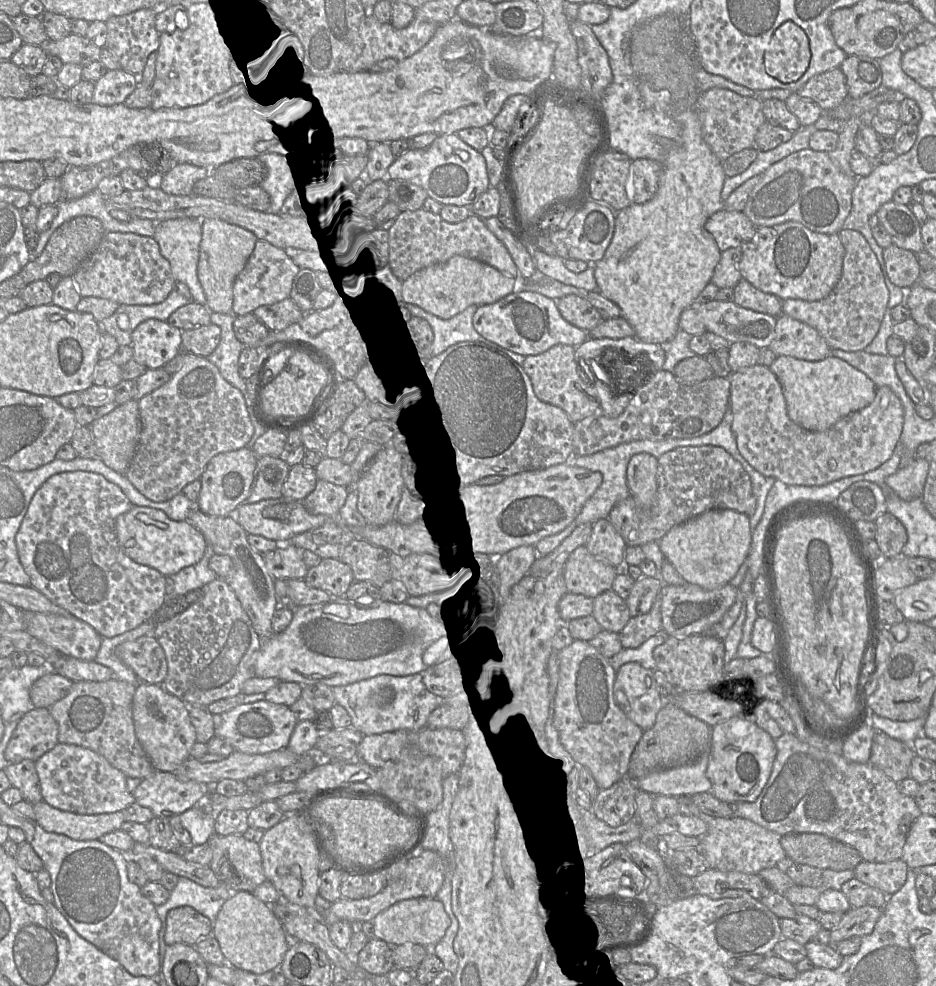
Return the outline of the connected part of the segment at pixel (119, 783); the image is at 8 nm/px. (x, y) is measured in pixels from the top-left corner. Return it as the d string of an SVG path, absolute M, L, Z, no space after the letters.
M58 743L35 761L43 801L77 814L101 814L122 811L135 802L127 790L127 776L103 756L73 744Z

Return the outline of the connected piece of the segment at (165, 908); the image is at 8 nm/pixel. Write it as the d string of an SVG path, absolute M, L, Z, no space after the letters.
M179 877L168 900L156 906L157 914L161 920L160 930L160 965L165 954L164 943L165 921L169 910L179 906L191 906L214 923L224 902L232 895L226 886L204 887L186 877Z

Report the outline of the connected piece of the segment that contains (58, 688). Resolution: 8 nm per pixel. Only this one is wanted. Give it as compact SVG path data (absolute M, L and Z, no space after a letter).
M52 671L36 680L30 689L30 699L35 708L49 708L65 697L73 681Z

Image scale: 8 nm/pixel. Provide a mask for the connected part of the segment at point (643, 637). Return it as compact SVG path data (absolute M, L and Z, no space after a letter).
M660 591L655 597L650 611L639 616L631 617L618 634L624 649L634 649L659 632L663 632Z

